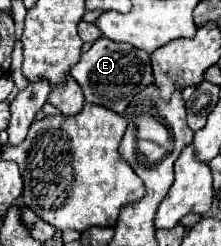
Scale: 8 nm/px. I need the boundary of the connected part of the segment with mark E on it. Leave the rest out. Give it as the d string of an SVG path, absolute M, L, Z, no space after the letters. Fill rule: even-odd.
M99 38L93 42L93 46L81 54L81 60L71 68L69 72L79 86L83 88L85 100L89 104L99 104L109 110L115 110L117 114L125 114L125 108L129 102L153 82L151 74L151 60L149 54L143 50L133 48L131 44L113 42L109 38Z

